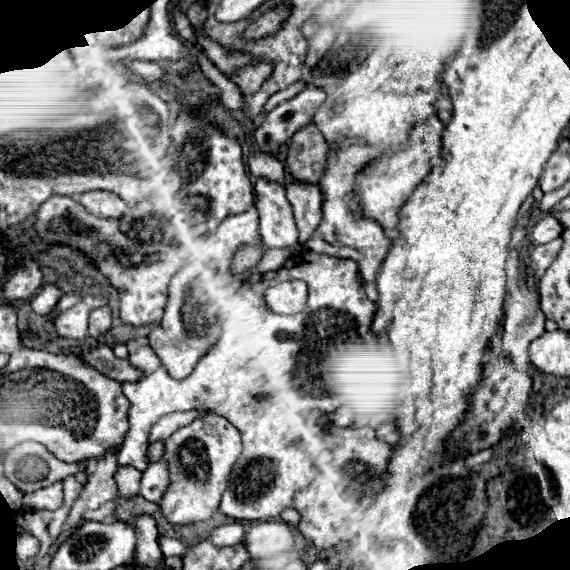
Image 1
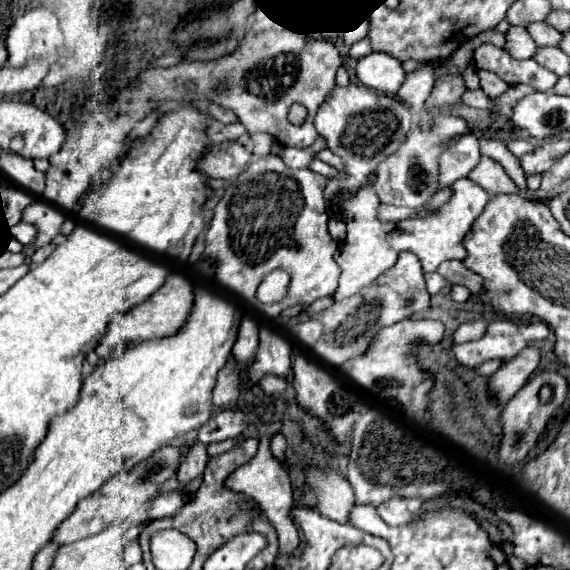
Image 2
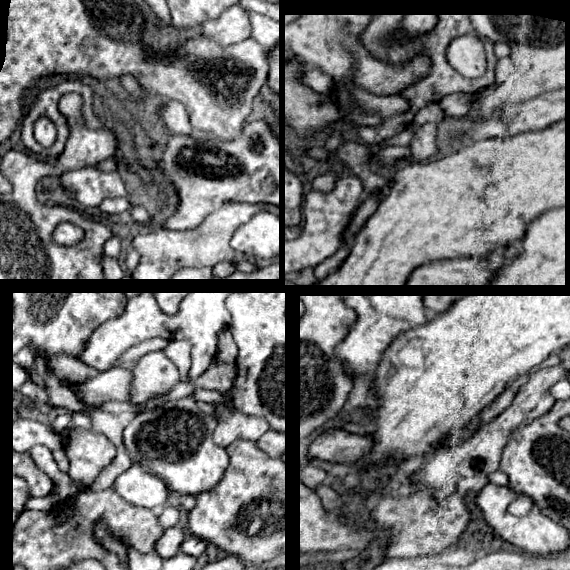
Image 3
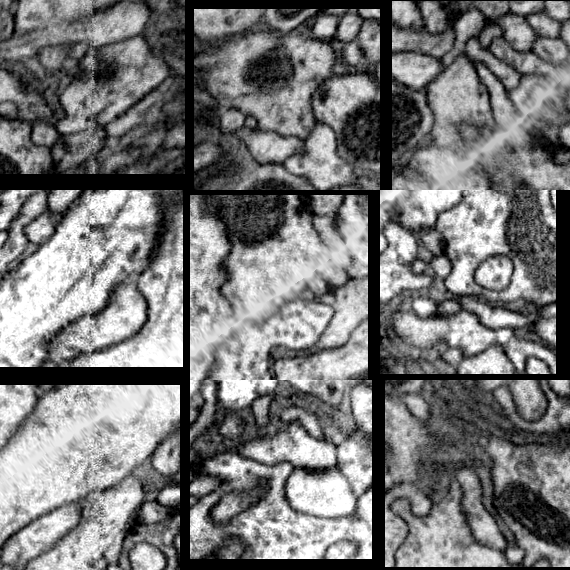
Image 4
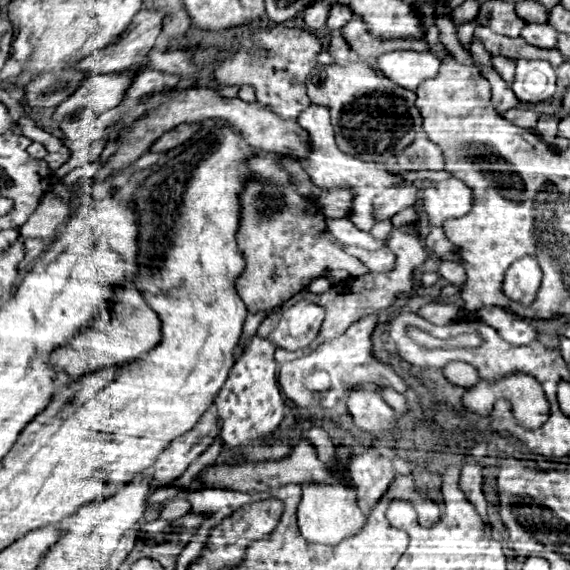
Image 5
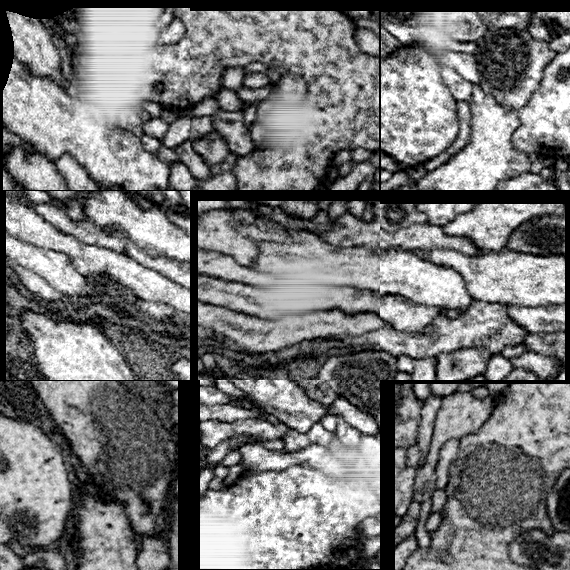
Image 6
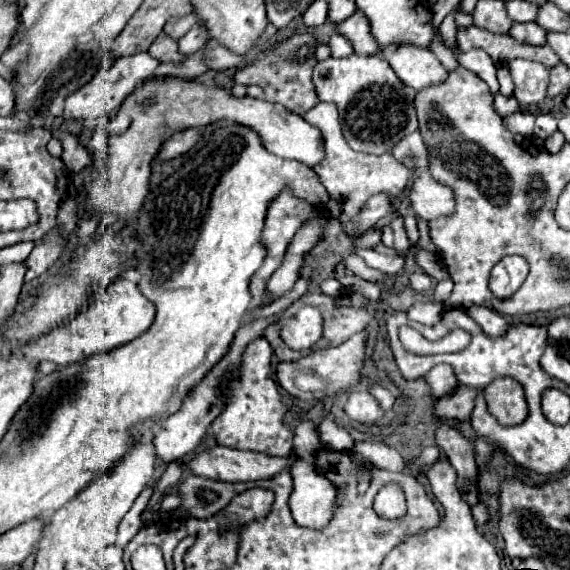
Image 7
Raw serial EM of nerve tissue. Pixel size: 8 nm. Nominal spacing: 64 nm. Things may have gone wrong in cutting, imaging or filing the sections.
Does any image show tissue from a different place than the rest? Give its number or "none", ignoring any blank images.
6

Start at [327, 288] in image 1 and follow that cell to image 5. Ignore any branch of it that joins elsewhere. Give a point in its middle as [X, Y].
[279, 223]

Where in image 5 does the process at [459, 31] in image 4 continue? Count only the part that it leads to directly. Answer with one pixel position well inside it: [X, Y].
[464, 13]

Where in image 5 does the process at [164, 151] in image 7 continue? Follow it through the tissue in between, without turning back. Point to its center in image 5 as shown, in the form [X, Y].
[172, 139]

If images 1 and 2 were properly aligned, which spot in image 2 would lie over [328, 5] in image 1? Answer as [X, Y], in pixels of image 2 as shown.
[168, 515]

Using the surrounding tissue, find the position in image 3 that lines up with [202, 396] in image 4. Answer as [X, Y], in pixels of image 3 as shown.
[386, 191]

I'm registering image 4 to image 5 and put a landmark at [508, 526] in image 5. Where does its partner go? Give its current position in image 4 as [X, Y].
[512, 523]

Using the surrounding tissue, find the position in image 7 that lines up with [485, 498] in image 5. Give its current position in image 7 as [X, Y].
[477, 501]

